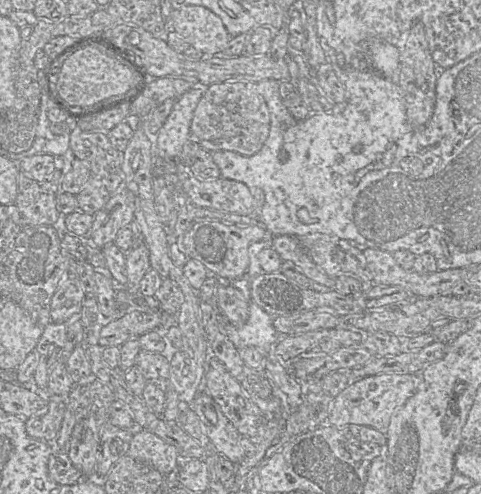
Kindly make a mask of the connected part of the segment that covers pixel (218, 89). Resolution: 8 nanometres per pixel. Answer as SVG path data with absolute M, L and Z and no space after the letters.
M248 81L211 84L198 102L190 129L192 139L200 147L213 152L227 150L244 156L259 152L271 128L268 106L257 90L257 83Z

